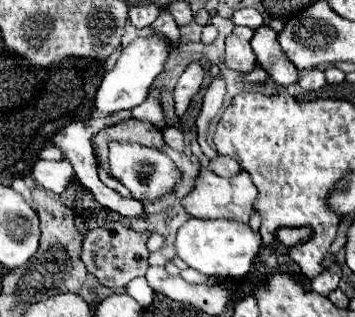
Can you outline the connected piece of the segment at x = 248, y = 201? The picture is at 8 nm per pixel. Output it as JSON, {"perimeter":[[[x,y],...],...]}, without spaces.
{"perimeter":[[[203,153],[198,159],[201,159],[199,178],[194,183],[194,189],[182,199],[186,213],[192,217],[198,217],[198,219],[230,217],[230,219],[248,223],[250,215],[254,213],[254,203],[258,199],[258,189],[254,187],[250,173],[246,169],[240,169],[240,173],[236,173],[234,177],[220,177],[220,175],[210,173],[209,160]]]}

